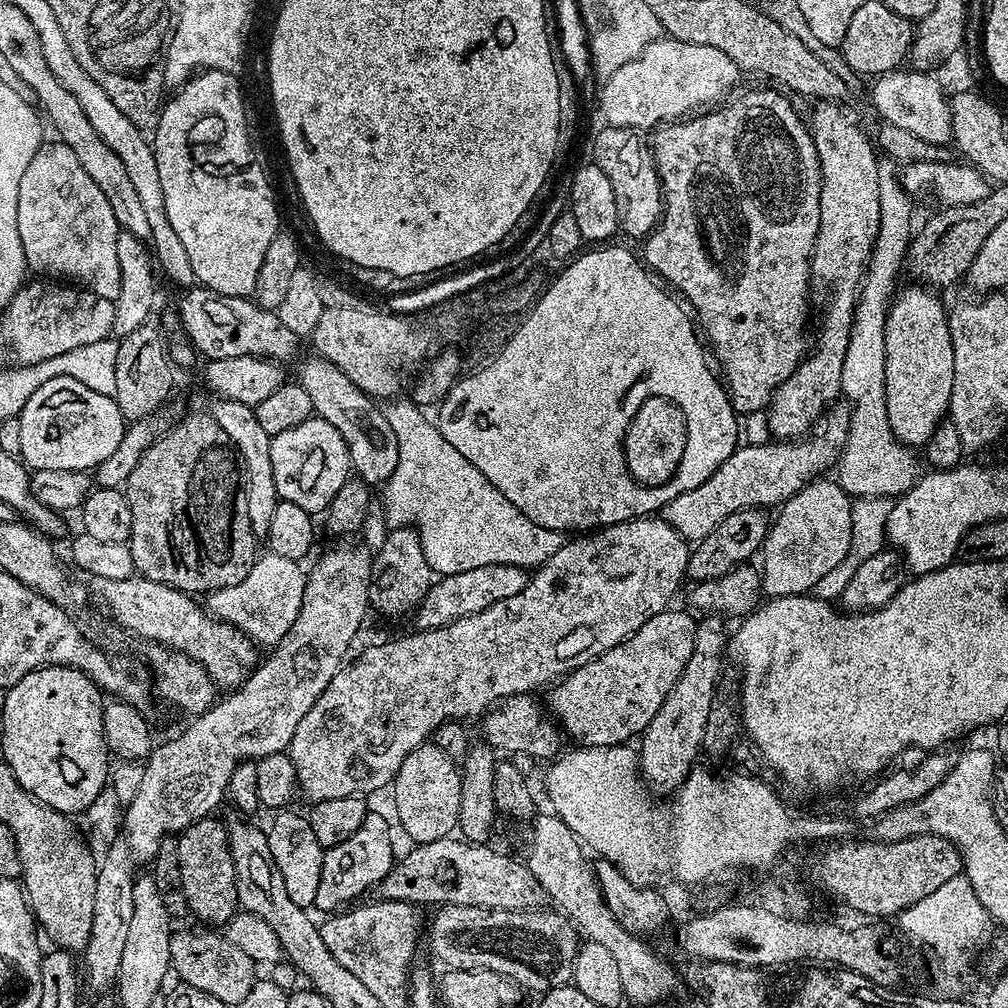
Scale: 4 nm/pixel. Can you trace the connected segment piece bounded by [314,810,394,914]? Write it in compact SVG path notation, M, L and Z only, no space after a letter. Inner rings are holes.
M376 810L369 811L368 816L362 822L362 826L358 826L358 830L354 830L354 834L350 834L350 838L346 838L346 842L338 842L338 846L325 851L324 861L322 862L322 879L318 881L318 894L314 905L315 911L332 914L345 906L351 905L353 902L359 901L361 899L359 896L363 892L368 892L371 888L373 891L382 882L382 878L386 878L386 874L391 870L393 863L392 828L388 825L386 817L379 816Z

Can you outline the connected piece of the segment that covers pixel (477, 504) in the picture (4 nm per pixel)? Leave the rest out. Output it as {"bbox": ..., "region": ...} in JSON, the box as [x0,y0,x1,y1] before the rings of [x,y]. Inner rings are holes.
{"bbox":[383,398,566,576],"region":[[[396,398],[383,405],[386,422],[390,422],[390,430],[394,430],[394,438],[398,438],[398,466],[394,466],[394,474],[383,485],[384,508],[388,511],[389,525],[411,526],[420,533],[420,545],[426,554],[426,562],[430,562],[433,573],[440,576],[462,574],[462,570],[474,570],[478,566],[518,566],[525,570],[535,570],[548,561],[566,542],[563,532],[546,530],[546,526],[538,526],[538,522],[530,522],[502,490],[498,490],[478,470],[478,466],[466,462],[446,438],[442,438],[439,427],[424,417],[425,409],[413,404],[411,399]]]}

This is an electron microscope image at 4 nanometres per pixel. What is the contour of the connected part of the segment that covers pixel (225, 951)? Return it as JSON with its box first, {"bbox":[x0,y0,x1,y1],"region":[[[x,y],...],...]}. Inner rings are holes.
{"bbox":[170,930,258,1006],"region":[[[184,930],[175,931],[170,942],[170,954],[173,973],[179,975],[179,981],[204,990],[208,994],[214,994],[214,998],[218,998],[222,1002],[226,1002],[229,1006],[235,1006],[238,1002],[242,1002],[242,998],[246,998],[246,994],[250,994],[250,990],[255,986],[258,973],[257,961],[250,958],[250,954],[246,954],[246,950],[234,946],[234,942],[230,942],[227,935],[218,933],[216,930],[200,930],[198,934]]]}

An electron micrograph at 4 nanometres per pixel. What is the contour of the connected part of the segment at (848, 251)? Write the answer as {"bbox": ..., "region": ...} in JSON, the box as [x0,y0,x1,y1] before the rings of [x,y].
{"bbox":[766,102,880,442],"region":[[[820,102],[815,105],[810,119],[812,141],[820,163],[820,225],[812,251],[812,278],[817,285],[832,289],[820,320],[820,333],[816,340],[814,336],[814,347],[794,374],[778,386],[766,409],[768,428],[780,442],[807,437],[816,421],[841,395],[842,362],[846,358],[856,299],[878,238],[880,160],[872,149],[870,136],[868,141],[867,134],[843,110],[839,103]]]}

